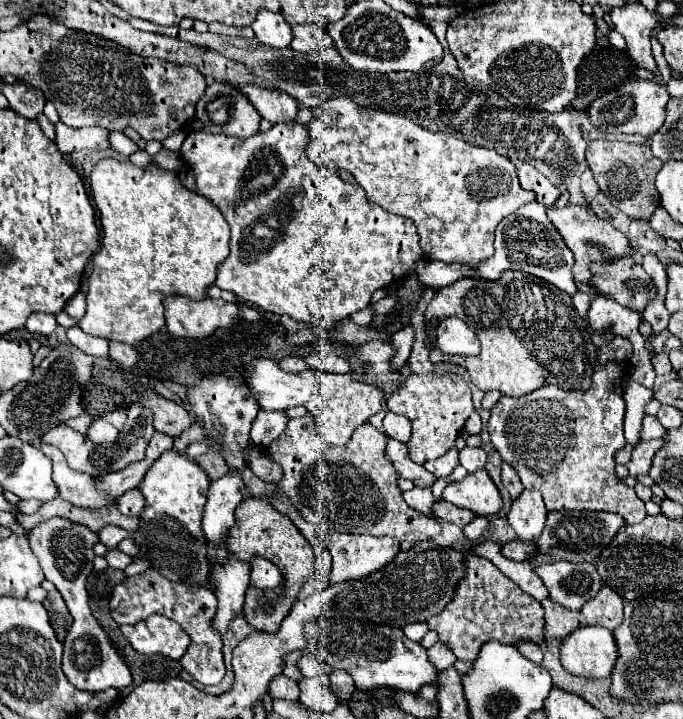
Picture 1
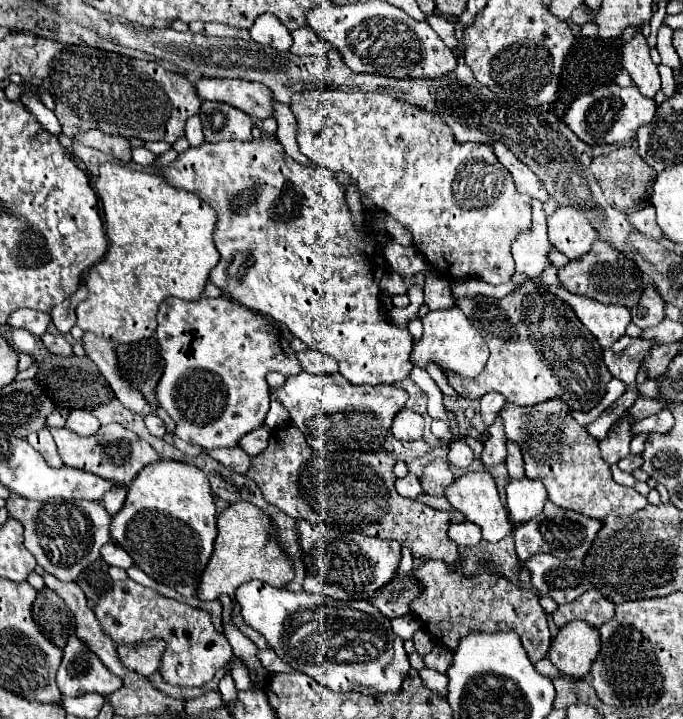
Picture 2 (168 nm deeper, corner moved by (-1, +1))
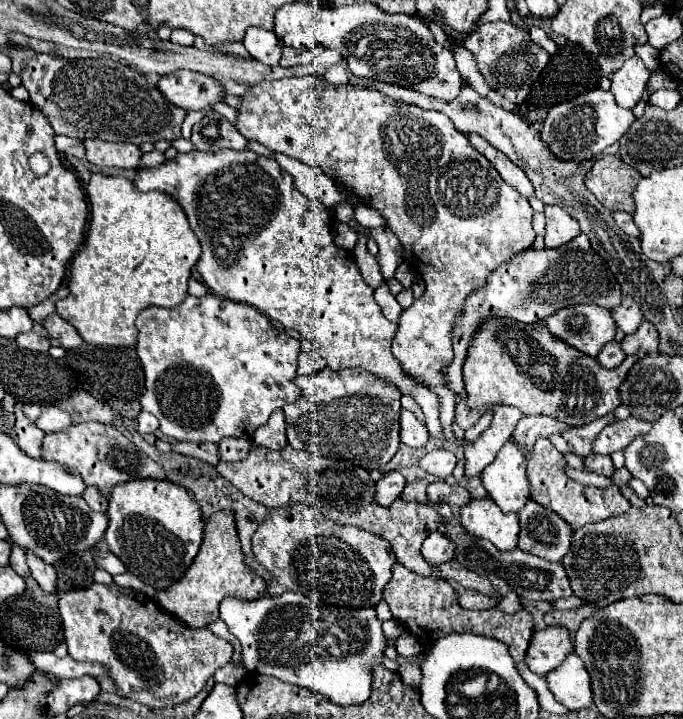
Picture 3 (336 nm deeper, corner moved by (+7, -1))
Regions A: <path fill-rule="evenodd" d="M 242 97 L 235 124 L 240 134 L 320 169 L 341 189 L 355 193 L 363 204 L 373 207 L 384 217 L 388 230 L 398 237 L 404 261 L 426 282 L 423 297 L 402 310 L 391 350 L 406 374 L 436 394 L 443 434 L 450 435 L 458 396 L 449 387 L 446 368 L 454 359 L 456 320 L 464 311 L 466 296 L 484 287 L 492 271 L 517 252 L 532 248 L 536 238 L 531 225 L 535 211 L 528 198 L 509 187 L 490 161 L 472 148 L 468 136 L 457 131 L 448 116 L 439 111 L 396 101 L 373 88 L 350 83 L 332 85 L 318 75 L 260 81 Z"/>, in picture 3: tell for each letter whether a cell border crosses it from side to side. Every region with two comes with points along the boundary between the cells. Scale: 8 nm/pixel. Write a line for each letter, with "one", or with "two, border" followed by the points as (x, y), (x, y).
A: one

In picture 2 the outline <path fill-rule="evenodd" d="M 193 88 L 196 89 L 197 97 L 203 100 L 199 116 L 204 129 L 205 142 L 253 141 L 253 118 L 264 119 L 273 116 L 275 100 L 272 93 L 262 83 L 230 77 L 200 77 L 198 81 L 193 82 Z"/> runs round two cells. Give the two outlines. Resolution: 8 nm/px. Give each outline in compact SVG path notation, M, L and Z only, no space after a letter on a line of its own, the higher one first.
M200 77L193 82L197 97L203 101L221 102L247 113L250 117L272 117L275 100L262 83L236 78Z
M203 101L199 116L204 129L205 142L253 141L253 117L228 104Z

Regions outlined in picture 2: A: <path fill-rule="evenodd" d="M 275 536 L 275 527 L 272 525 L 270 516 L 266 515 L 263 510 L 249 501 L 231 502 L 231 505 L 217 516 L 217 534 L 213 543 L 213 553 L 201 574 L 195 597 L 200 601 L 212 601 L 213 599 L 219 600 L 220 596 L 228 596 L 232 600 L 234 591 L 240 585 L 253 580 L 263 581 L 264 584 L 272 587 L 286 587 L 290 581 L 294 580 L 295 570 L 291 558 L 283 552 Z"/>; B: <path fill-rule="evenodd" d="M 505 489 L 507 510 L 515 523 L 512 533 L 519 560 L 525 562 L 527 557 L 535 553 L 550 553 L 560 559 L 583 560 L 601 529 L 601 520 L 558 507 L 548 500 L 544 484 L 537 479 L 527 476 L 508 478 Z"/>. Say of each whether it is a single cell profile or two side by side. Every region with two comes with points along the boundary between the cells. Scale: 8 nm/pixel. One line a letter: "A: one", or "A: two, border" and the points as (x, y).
A: one
B: two, border (547, 499), (538, 513), (515, 526)

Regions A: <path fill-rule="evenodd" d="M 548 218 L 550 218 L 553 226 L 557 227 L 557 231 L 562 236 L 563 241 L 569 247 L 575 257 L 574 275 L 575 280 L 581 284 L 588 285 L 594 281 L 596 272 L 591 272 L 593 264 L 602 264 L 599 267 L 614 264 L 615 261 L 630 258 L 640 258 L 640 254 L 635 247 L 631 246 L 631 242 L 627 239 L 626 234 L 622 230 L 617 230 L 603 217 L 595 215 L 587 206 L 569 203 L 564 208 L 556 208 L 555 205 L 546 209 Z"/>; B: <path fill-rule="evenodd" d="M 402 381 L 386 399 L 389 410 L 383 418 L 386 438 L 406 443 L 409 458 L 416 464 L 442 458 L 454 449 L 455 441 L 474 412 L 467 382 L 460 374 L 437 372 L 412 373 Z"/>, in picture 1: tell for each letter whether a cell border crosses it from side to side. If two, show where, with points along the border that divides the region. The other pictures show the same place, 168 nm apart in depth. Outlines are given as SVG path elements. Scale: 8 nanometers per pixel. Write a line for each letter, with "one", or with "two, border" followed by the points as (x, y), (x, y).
A: one
B: two, border (389, 411), (401, 413), (410, 421), (411, 432), (407, 442)

